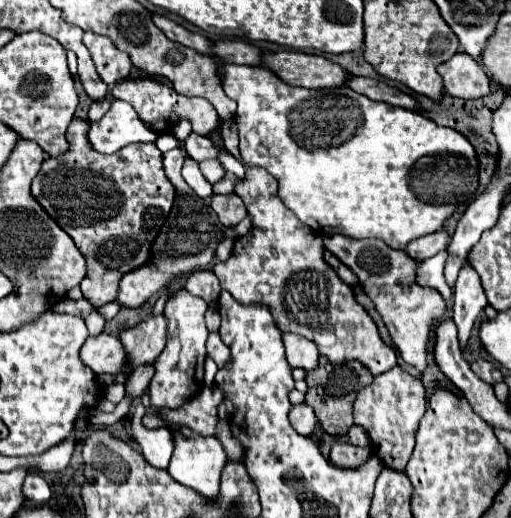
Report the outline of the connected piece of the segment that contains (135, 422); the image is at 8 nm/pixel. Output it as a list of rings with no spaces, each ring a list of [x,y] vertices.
[[[140,398],[134,400],[131,406],[132,430],[138,440],[138,448],[148,464],[154,468],[167,469],[173,449],[174,442],[170,431],[166,428],[146,430],[140,424],[140,416],[143,416],[145,408]]]

